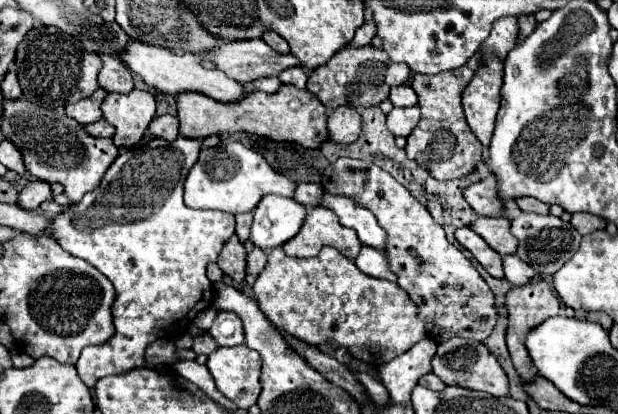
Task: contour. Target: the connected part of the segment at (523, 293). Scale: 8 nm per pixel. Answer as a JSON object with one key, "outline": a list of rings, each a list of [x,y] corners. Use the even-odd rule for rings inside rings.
{"outline":[[[536,280],[524,286],[512,286],[506,294],[506,310],[508,310],[508,330],[506,330],[506,344],[508,344],[508,352],[510,358],[514,362],[514,368],[518,370],[518,374],[522,376],[522,380],[532,380],[536,376],[536,368],[530,362],[528,350],[524,346],[524,336],[528,330],[532,330],[534,326],[538,326],[542,320],[546,320],[548,316],[556,316],[560,314],[560,300],[558,296],[552,292],[550,284],[546,280]]]}

